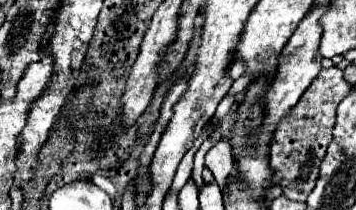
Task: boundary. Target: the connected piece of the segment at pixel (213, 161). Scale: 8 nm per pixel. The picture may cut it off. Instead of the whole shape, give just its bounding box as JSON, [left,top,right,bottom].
[205,140,235,188]

